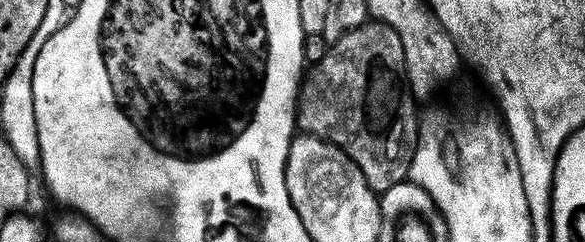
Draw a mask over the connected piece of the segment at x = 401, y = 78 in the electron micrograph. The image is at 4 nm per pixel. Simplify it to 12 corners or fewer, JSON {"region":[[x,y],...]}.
{"region":[[393,27],[348,29],[302,78],[297,125],[376,194],[414,154]]}

